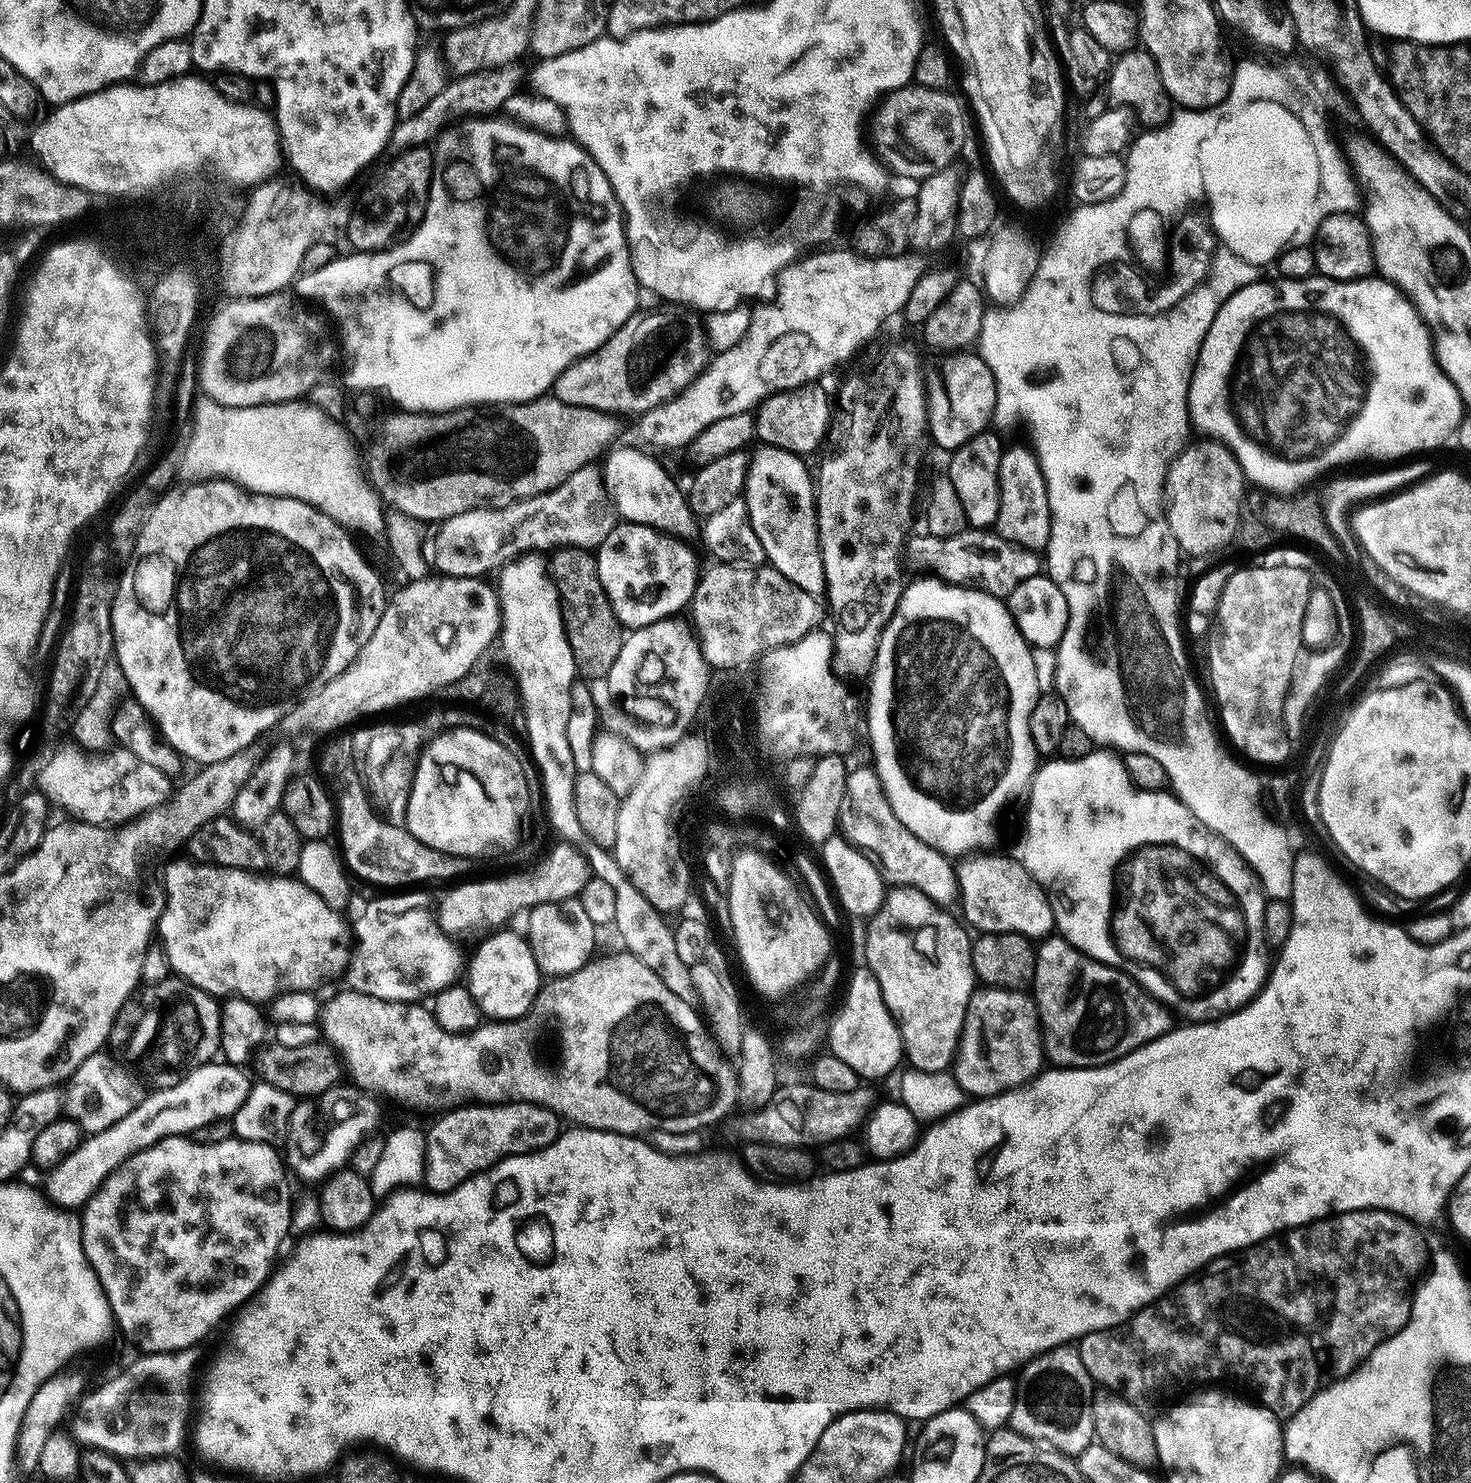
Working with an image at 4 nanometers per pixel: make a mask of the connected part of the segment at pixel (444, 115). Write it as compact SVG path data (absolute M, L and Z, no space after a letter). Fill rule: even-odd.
M519 63L507 64L501 68L491 68L449 79L444 85L442 94L437 94L425 108L418 110L414 118L397 119L390 141L391 151L394 150L393 153L399 154L411 148L423 148L431 145L441 132L457 122L469 118L488 118L499 113L508 103L508 99L517 95L520 67Z

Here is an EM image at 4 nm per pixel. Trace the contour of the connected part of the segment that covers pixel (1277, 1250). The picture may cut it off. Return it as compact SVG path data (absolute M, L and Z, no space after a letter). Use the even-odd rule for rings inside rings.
M1367 1208L1353 1212L1337 1212L1334 1216L1324 1216L1321 1220L1315 1220L1313 1224L1304 1224L1300 1228L1293 1228L1279 1238L1263 1240L1257 1244L1251 1244L1249 1248L1242 1248L1238 1252L1219 1256L1217 1260L1212 1260L1200 1269L1197 1275L1186 1277L1182 1283L1175 1284L1165 1296L1159 1296L1154 1302L1150 1302L1145 1308L1135 1312L1125 1324L1119 1324L1116 1328L1107 1328L1106 1330L1094 1330L1090 1334L1081 1336L1078 1341L1078 1351L1082 1358L1082 1366L1086 1366L1090 1378L1101 1389L1115 1393L1135 1405L1139 1405L1140 1400L1148 1400L1151 1396L1164 1396L1167 1392L1182 1387L1184 1379L1189 1376L1190 1379L1197 1380L1200 1384L1206 1383L1207 1380L1245 1380L1260 1395L1257 1396L1259 1403L1263 1404L1265 1408L1269 1408L1281 1418L1293 1416L1298 1410L1302 1410L1302 1406L1306 1406L1306 1402L1313 1394L1320 1391L1329 1382L1342 1380L1351 1372L1355 1372L1364 1363L1364 1359L1383 1340L1388 1340L1406 1326L1408 1315L1412 1313L1410 1289L1417 1277L1425 1271L1430 1260L1428 1244L1420 1232L1423 1231L1404 1216L1393 1212L1381 1212L1377 1208ZM1376 1268L1380 1271L1384 1268L1404 1268L1404 1284L1391 1284L1388 1282L1389 1276L1384 1274L1376 1276Z

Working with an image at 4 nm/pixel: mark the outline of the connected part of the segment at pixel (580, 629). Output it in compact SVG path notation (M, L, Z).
M557 548L550 556L550 571L560 591L564 629L574 655L577 675L588 682L607 679L611 666L614 666L622 650L626 629L618 622L610 606L610 598L606 598L606 590L602 590L595 555L586 548Z

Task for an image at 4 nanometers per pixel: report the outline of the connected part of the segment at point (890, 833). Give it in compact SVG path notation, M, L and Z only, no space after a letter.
M875 767L854 768L849 771L844 797L841 802L838 832L845 840L851 840L855 848L862 846L861 853L874 862L881 876L889 885L916 888L926 898L941 906L955 905L960 884L956 881L956 868L949 857L926 846L922 838L910 834L902 822L890 810L890 802L880 785Z

